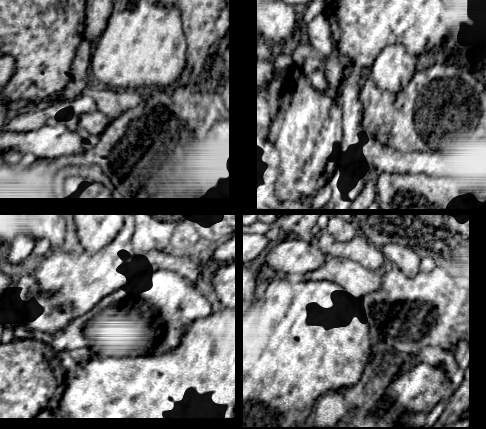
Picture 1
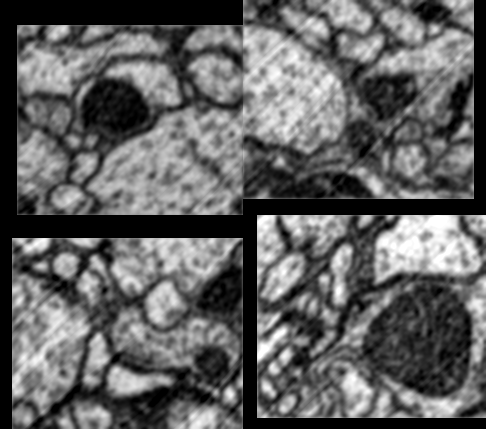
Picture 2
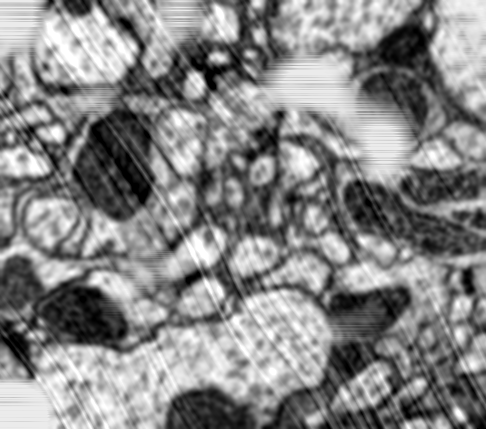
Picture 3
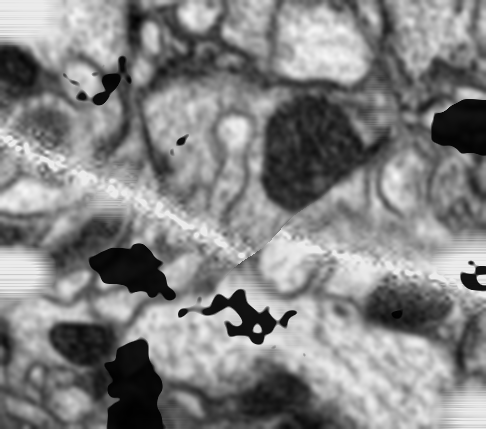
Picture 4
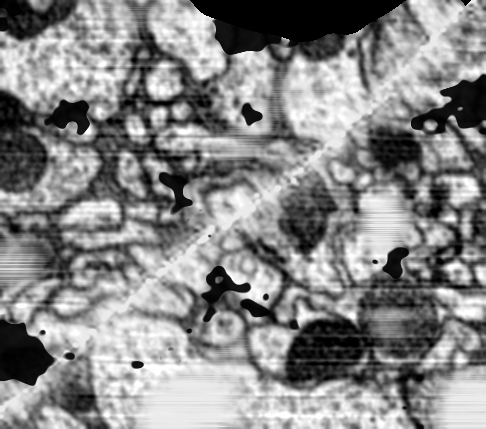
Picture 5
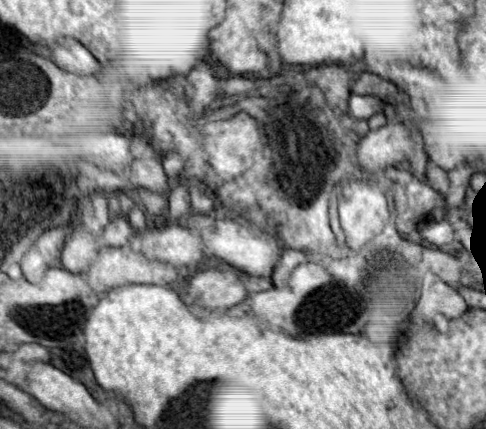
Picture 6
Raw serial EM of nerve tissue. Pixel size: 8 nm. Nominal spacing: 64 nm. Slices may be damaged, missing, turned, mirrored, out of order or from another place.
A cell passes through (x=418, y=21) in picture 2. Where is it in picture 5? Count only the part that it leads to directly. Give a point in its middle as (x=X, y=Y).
(x=34, y=297)

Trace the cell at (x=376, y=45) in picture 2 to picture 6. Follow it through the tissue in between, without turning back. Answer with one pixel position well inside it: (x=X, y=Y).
(x=113, y=269)

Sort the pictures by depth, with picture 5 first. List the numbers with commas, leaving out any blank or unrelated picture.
5, 6, 3, 1, 4, 2

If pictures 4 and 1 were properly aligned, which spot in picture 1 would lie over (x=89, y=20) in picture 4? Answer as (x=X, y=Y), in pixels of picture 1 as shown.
(x=383, y=3)

